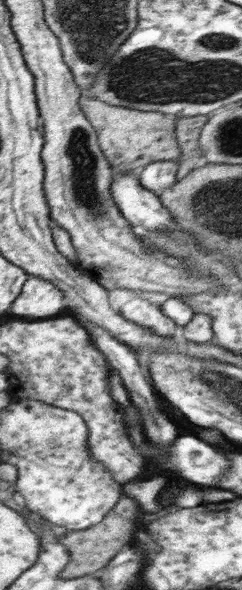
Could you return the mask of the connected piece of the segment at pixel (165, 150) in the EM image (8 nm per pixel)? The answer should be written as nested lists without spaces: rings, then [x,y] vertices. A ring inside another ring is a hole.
[[[87,95],[81,96],[79,102],[91,125],[98,132],[99,146],[115,173],[143,172],[152,162],[172,160],[180,163],[182,150],[174,133],[177,126],[175,118],[159,112],[147,113],[127,109],[122,105],[114,106]]]

